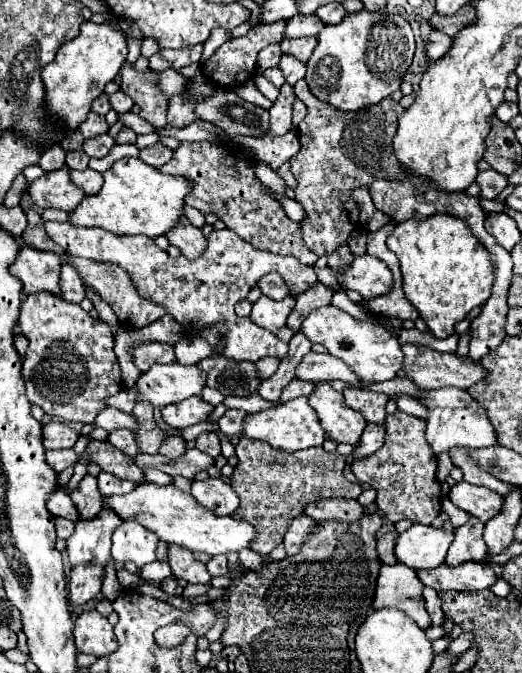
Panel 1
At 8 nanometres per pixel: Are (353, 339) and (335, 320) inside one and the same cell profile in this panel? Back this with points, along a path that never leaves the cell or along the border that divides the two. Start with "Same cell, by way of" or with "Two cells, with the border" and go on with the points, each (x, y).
Same cell, by way of (347, 328)

